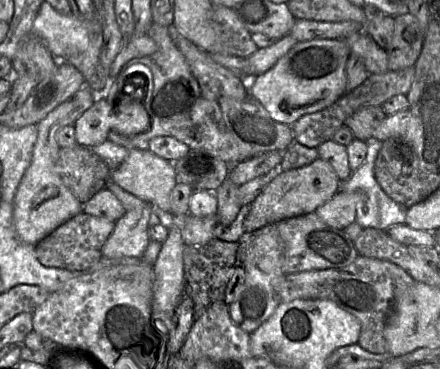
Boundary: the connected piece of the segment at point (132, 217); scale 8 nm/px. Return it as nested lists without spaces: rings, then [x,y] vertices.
[[[152,209],[126,211],[102,248],[105,259],[141,258],[149,245],[148,220]]]

